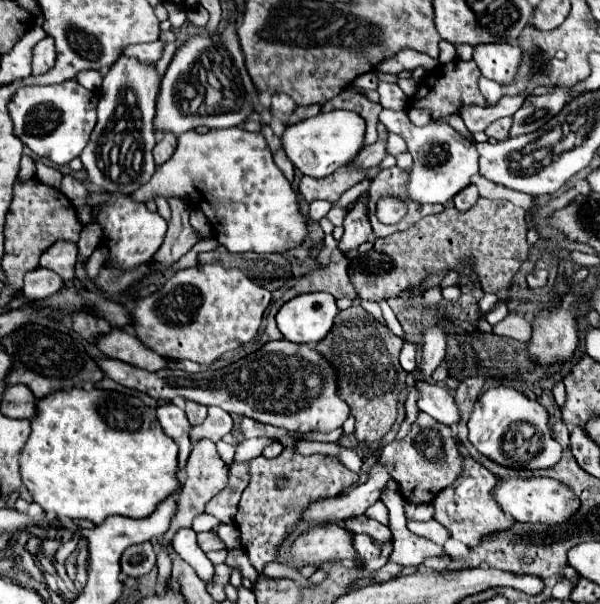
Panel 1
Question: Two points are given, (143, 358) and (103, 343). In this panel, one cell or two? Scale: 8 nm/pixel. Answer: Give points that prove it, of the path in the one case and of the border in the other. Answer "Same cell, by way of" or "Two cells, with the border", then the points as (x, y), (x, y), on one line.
Same cell, by way of (141, 356)

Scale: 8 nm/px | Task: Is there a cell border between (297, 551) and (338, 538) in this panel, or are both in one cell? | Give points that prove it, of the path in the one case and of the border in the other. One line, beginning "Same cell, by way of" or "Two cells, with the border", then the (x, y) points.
Same cell, by way of (304, 550)

